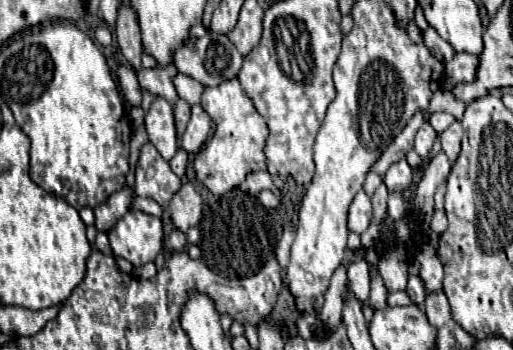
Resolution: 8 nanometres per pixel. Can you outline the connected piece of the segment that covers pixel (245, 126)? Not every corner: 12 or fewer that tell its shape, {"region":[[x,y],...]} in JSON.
{"region":[[237,77],[205,87],[215,121],[197,179],[225,195],[267,167],[267,125]]}

